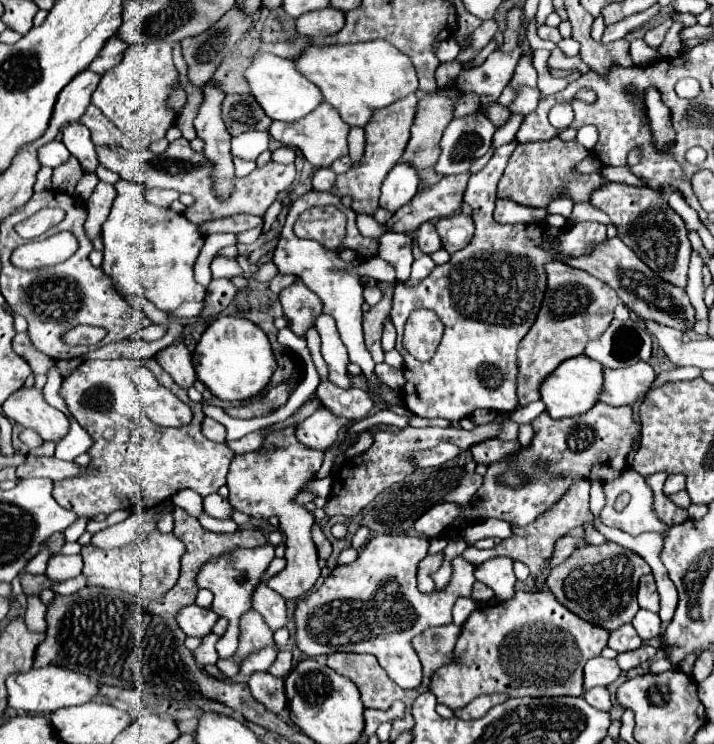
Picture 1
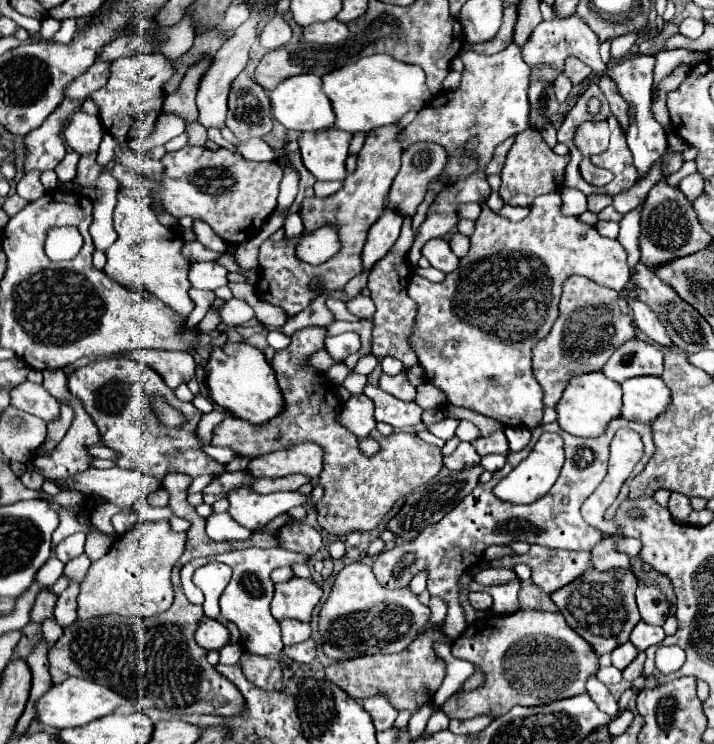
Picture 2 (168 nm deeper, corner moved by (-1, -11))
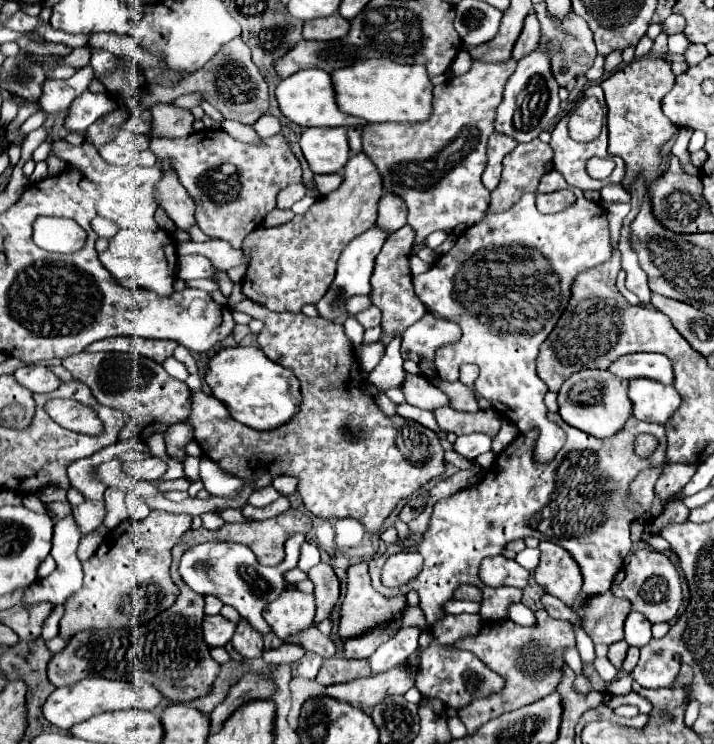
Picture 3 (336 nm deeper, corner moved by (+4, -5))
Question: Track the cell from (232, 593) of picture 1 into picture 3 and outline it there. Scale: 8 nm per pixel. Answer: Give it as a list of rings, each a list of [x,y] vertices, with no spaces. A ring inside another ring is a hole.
[[[294,535],[286,541],[286,555],[282,559],[282,563],[274,565],[274,567],[262,567],[254,553],[250,551],[250,547],[240,545],[240,543],[222,543],[222,541],[212,541],[212,543],[202,543],[196,547],[190,547],[182,559],[180,559],[180,575],[184,579],[184,583],[195,592],[202,595],[214,595],[218,597],[224,605],[234,607],[242,619],[246,619],[258,633],[264,635],[264,617],[262,617],[262,609],[264,605],[268,605],[270,601],[274,601],[280,591],[286,587],[282,573],[288,569],[294,569],[298,565],[300,559],[300,547],[304,543],[304,535]],[[196,561],[206,561],[210,565],[210,569],[206,573],[196,571],[194,563]]]

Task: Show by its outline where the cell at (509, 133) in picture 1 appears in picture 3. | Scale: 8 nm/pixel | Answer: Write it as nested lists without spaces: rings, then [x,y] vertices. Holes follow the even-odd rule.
[[[404,225],[402,229],[398,229],[396,233],[392,233],[380,255],[376,257],[376,265],[374,265],[374,273],[370,279],[372,291],[370,291],[370,301],[372,305],[376,305],[382,311],[382,333],[386,333],[388,337],[396,337],[396,335],[404,335],[404,331],[414,325],[418,319],[424,317],[426,307],[422,305],[422,301],[418,301],[414,287],[412,287],[412,273],[408,267],[408,259],[412,253],[412,241],[414,241],[414,231],[410,229],[410,225]]]

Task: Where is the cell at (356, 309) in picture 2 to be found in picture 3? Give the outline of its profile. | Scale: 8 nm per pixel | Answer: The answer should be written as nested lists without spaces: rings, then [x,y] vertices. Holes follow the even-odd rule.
[[[352,295],[352,297],[346,299],[344,305],[346,305],[348,315],[356,315],[356,313],[360,313],[360,311],[370,307],[370,299],[366,295]]]

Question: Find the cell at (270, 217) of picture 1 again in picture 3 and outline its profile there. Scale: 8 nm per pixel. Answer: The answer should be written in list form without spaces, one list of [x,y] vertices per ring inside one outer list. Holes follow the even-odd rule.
[[[224,121],[222,123],[222,129],[232,135],[234,139],[242,141],[242,143],[248,143],[248,145],[260,145],[260,139],[254,131],[254,127],[246,127],[242,123],[236,123],[236,121]]]

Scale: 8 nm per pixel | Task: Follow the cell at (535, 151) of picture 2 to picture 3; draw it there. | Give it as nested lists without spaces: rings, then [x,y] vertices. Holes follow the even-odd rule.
[[[534,139],[528,143],[518,143],[516,149],[504,157],[504,171],[502,171],[502,179],[500,179],[498,187],[492,191],[490,213],[502,213],[502,211],[510,209],[516,201],[520,201],[520,197],[524,193],[534,193],[538,189],[542,175],[546,175],[548,171],[554,169],[552,159],[554,159],[554,153],[552,153],[550,145],[542,143],[540,139]]]

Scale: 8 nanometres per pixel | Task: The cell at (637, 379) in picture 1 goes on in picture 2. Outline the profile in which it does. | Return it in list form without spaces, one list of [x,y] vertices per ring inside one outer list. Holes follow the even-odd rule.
[[[633,377],[623,383],[621,417],[637,423],[653,423],[671,403],[671,391],[661,377]]]

